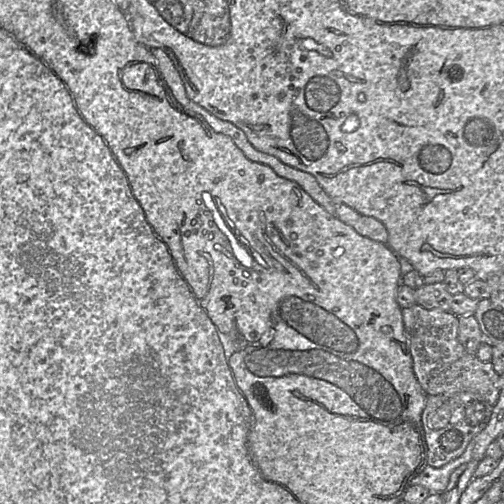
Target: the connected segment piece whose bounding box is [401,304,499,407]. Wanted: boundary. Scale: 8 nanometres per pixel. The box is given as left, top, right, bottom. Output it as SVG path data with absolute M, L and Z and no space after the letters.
M419 304L402 308L403 324L409 340L409 349L413 359L413 371L427 395L452 396L459 392L473 392L482 396L492 407L499 399L499 375L491 362L482 362L476 355L465 351L458 340L459 317L452 312L438 309L425 309Z

